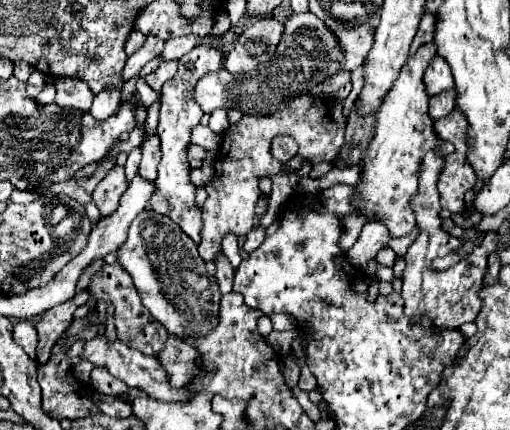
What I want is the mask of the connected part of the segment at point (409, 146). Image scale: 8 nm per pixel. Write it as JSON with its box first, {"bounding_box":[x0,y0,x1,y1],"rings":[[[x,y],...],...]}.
{"bounding_box":[356,44,454,236],"rings":[[[422,44],[414,56],[402,66],[398,80],[386,94],[380,110],[376,112],[376,128],[372,142],[362,154],[362,174],[356,184],[356,210],[362,216],[382,222],[390,236],[404,236],[416,226],[412,214],[412,194],[416,194],[416,170],[420,170],[420,158],[430,150],[440,150],[442,154],[452,154],[454,146],[444,142],[434,132],[434,122],[428,116],[428,94],[422,82],[428,62],[436,56],[436,44]]]}

